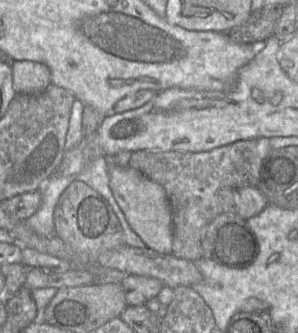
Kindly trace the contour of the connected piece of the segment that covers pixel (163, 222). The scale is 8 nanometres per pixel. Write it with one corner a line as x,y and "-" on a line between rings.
108,159
109,186
132,230
142,239
146,248
171,255
173,246
172,210
163,187
132,167
114,164

